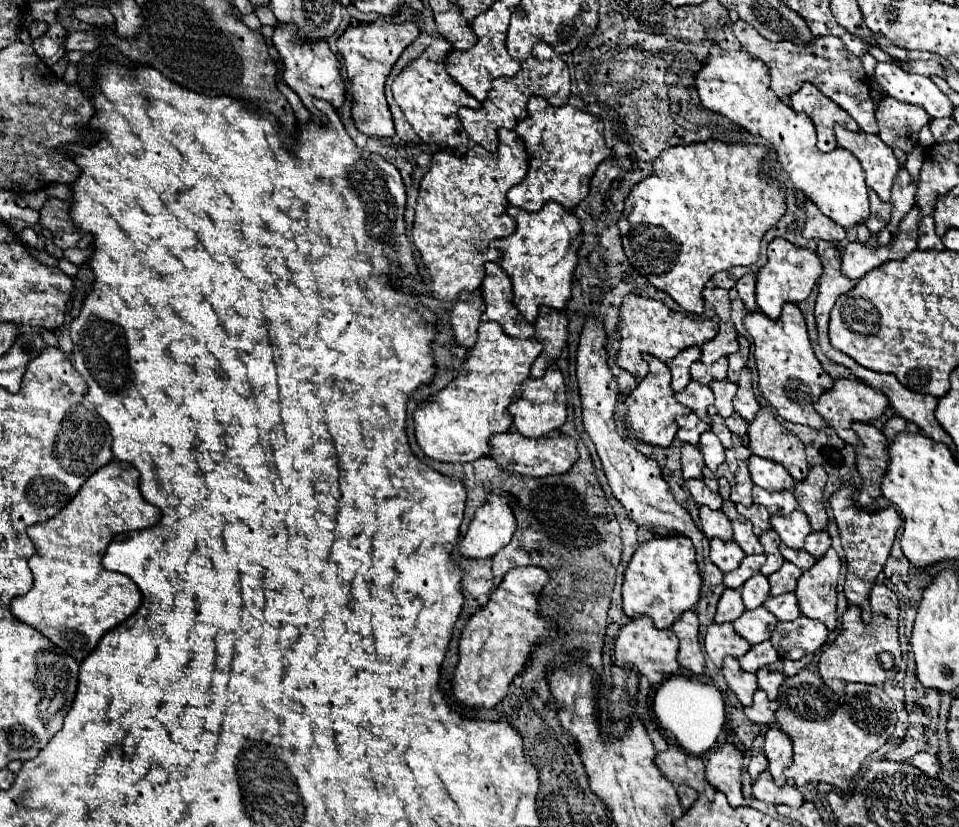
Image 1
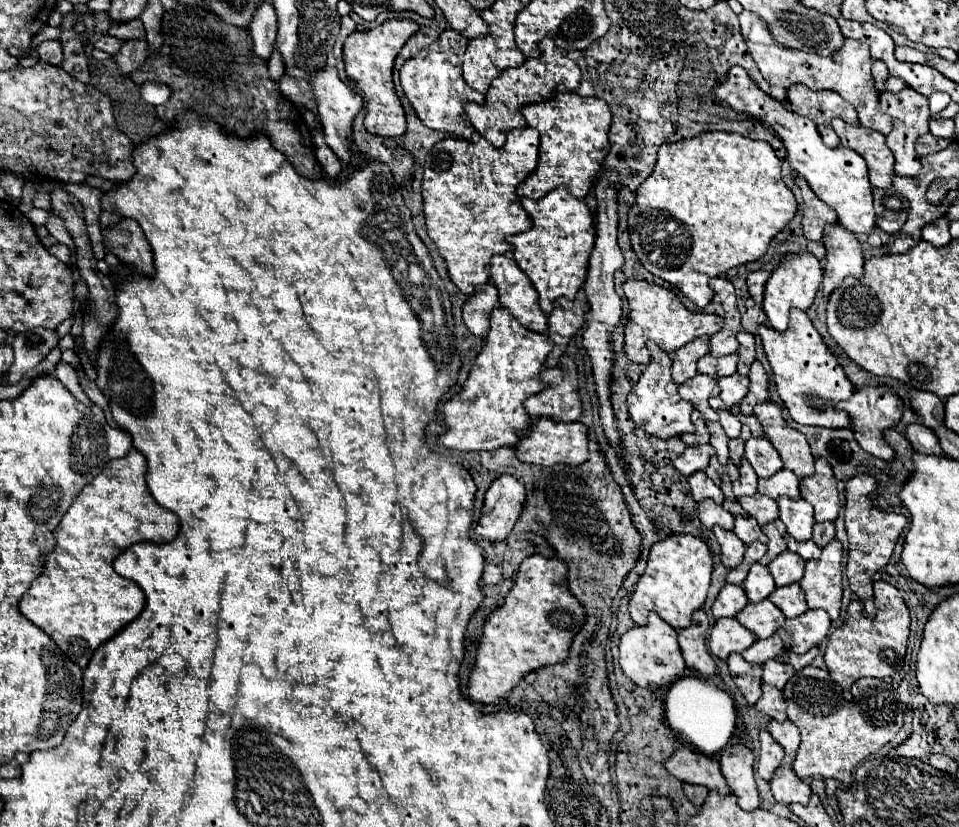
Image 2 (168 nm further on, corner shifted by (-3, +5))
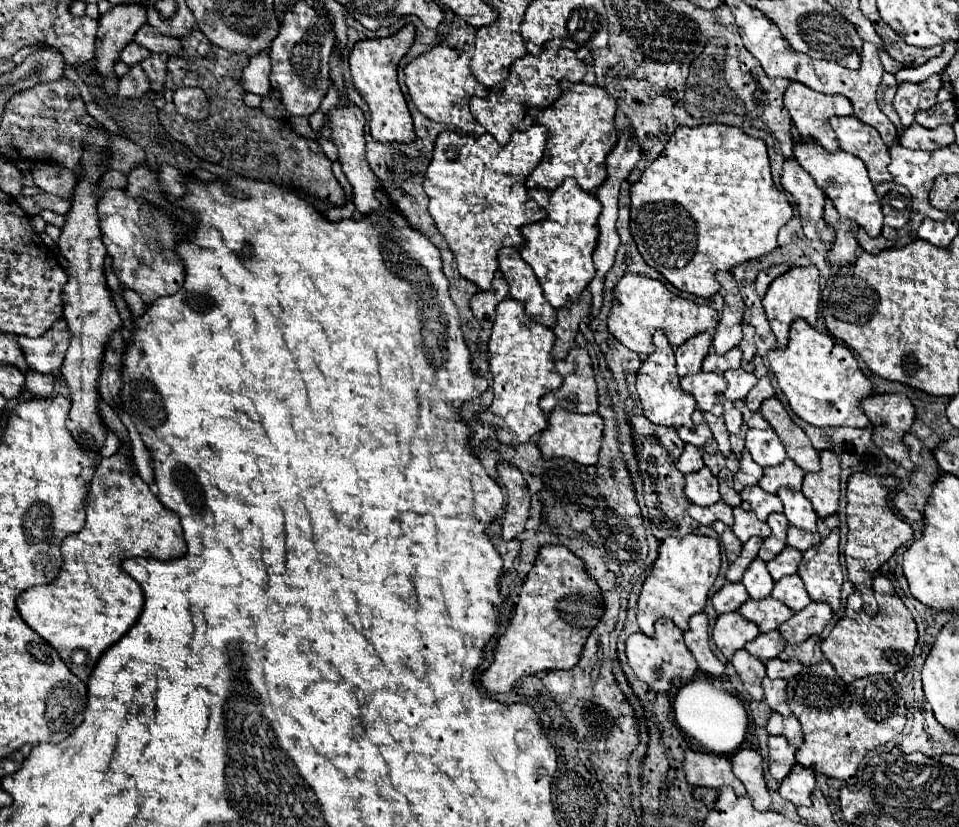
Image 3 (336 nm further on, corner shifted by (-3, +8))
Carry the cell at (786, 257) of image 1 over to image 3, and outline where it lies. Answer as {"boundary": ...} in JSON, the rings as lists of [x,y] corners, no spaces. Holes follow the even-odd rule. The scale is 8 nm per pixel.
{"boundary":[[[815,265],[809,267],[791,267],[785,275],[777,277],[767,295],[763,297],[763,309],[765,315],[769,319],[769,325],[777,337],[779,349],[787,347],[789,341],[789,327],[795,321],[795,317],[805,319],[811,327],[815,327],[817,323],[817,309],[819,309],[819,295],[821,295],[821,287],[819,287],[819,269]]]}

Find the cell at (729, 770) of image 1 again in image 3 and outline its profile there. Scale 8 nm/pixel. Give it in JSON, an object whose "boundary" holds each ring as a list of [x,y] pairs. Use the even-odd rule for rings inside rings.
{"boundary":[[[741,749],[731,757],[733,773],[741,779],[757,811],[771,809],[771,795],[763,777],[763,757],[753,749]]]}

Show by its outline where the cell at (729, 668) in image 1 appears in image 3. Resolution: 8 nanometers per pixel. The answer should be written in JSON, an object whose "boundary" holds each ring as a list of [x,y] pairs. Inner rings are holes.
{"boundary":[[[745,649],[737,651],[735,657],[731,659],[733,667],[737,669],[745,689],[749,691],[749,695],[755,699],[755,701],[761,701],[763,699],[763,689],[761,689],[761,681],[765,677],[765,665],[763,661],[751,657]]]}

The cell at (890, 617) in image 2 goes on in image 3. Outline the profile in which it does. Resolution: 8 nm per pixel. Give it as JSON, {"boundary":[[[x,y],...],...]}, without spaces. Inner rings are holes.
{"boundary":[[[875,575],[873,579],[875,599],[879,601],[879,611],[875,617],[857,617],[863,611],[864,601],[859,594],[853,593],[848,596],[845,605],[845,617],[839,619],[835,629],[831,631],[829,639],[821,643],[821,651],[827,657],[827,661],[835,667],[837,675],[851,685],[855,679],[873,675],[873,673],[897,673],[905,669],[905,665],[913,657],[913,649],[917,645],[917,627],[903,605],[901,597],[895,593],[891,581],[883,575]]]}

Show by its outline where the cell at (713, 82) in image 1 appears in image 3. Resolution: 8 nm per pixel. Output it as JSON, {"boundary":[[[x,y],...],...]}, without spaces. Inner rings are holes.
{"boundary":[[[801,141],[795,145],[793,155],[801,163],[801,167],[811,173],[817,187],[823,193],[827,193],[827,197],[833,201],[835,209],[843,217],[855,219],[857,225],[863,227],[869,237],[879,237],[881,235],[881,227],[883,227],[881,203],[879,203],[875,187],[873,187],[873,183],[871,183],[871,179],[867,175],[867,167],[865,167],[865,163],[861,159],[857,159],[855,155],[845,153],[845,151],[827,153],[817,143],[801,143]]]}

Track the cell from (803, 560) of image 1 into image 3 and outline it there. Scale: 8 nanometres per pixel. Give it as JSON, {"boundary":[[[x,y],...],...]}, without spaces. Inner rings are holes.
{"boundary":[[[789,525],[789,529],[787,529],[787,545],[795,547],[799,551],[807,551],[809,547],[813,547],[815,543],[819,543],[821,540],[818,532],[803,531],[803,529],[793,527],[793,525]]]}

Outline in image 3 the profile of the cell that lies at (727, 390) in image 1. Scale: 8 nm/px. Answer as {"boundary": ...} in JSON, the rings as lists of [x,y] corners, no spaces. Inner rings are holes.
{"boundary":[[[731,369],[731,371],[725,371],[723,373],[725,379],[729,381],[727,389],[725,389],[725,397],[729,401],[739,401],[739,399],[745,399],[747,393],[755,387],[757,383],[757,377],[753,373],[747,373],[743,369]]]}

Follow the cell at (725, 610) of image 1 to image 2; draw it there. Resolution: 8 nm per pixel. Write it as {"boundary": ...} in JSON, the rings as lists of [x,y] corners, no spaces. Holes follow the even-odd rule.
{"boundary":[[[725,584],[723,590],[719,592],[715,604],[713,604],[713,616],[715,618],[725,618],[725,616],[735,616],[739,610],[743,610],[749,604],[745,590],[735,584]]]}

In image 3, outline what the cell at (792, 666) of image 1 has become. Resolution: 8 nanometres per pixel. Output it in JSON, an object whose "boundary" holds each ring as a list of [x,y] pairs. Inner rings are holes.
{"boundary":[[[813,639],[805,641],[805,643],[799,643],[799,645],[787,645],[787,649],[779,657],[781,659],[799,659],[803,665],[811,665],[813,645],[815,645]]]}

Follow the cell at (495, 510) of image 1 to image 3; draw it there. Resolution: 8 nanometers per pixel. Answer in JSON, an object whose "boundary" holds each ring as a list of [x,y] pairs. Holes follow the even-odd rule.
{"boundary":[[[511,487],[507,489],[507,507],[503,517],[503,539],[511,541],[525,531],[525,523],[529,517],[529,491],[527,487]]]}

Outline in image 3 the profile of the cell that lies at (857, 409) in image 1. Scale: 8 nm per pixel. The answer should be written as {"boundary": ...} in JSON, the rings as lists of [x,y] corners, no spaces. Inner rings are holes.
{"boundary":[[[903,393],[891,395],[871,395],[863,399],[861,407],[873,423],[875,443],[885,451],[885,455],[905,469],[913,471],[909,459],[909,447],[903,443],[903,435],[911,429],[915,421],[915,407]]]}

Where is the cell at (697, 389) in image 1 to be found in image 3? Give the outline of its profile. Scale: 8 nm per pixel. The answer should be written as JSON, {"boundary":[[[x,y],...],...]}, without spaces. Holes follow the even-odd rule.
{"boundary":[[[691,373],[681,377],[681,387],[685,393],[691,393],[697,399],[697,407],[701,411],[709,411],[713,415],[723,413],[723,405],[719,403],[717,395],[725,391],[727,379],[717,373]]]}

